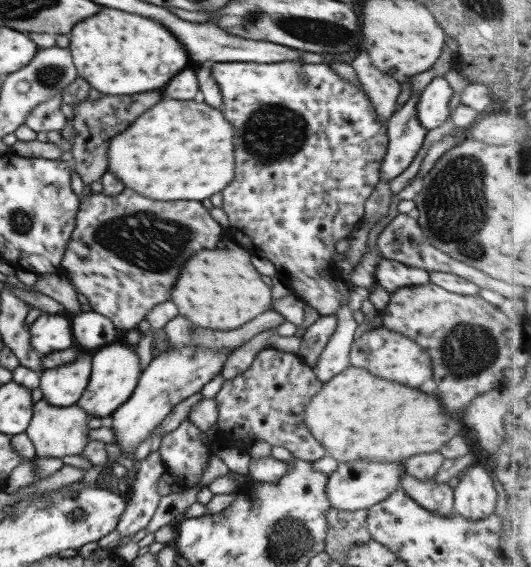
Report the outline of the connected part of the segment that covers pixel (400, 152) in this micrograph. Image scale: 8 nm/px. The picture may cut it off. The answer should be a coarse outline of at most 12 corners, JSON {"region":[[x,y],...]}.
{"region":[[410,76],[411,96],[386,123],[380,180],[399,176],[423,142],[415,105],[435,77]]}

